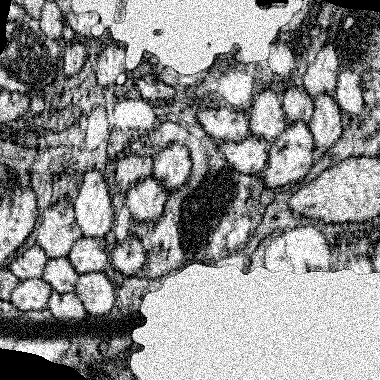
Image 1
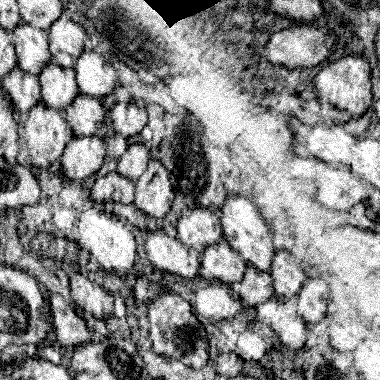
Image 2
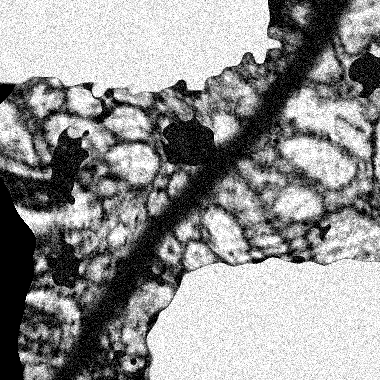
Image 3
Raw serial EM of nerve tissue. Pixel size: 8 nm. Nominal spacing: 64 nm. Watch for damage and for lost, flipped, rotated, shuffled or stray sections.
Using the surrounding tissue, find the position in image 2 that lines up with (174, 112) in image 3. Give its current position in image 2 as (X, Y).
(131, 90)

